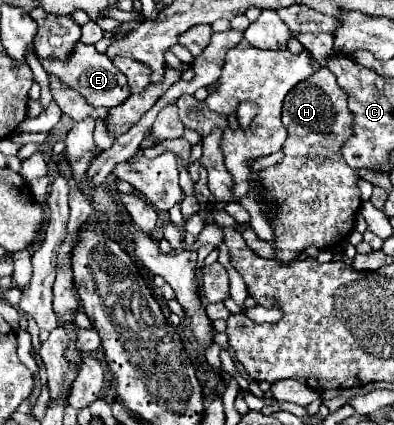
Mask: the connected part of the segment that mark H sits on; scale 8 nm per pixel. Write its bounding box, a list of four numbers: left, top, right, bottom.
[256,68,362,264]

